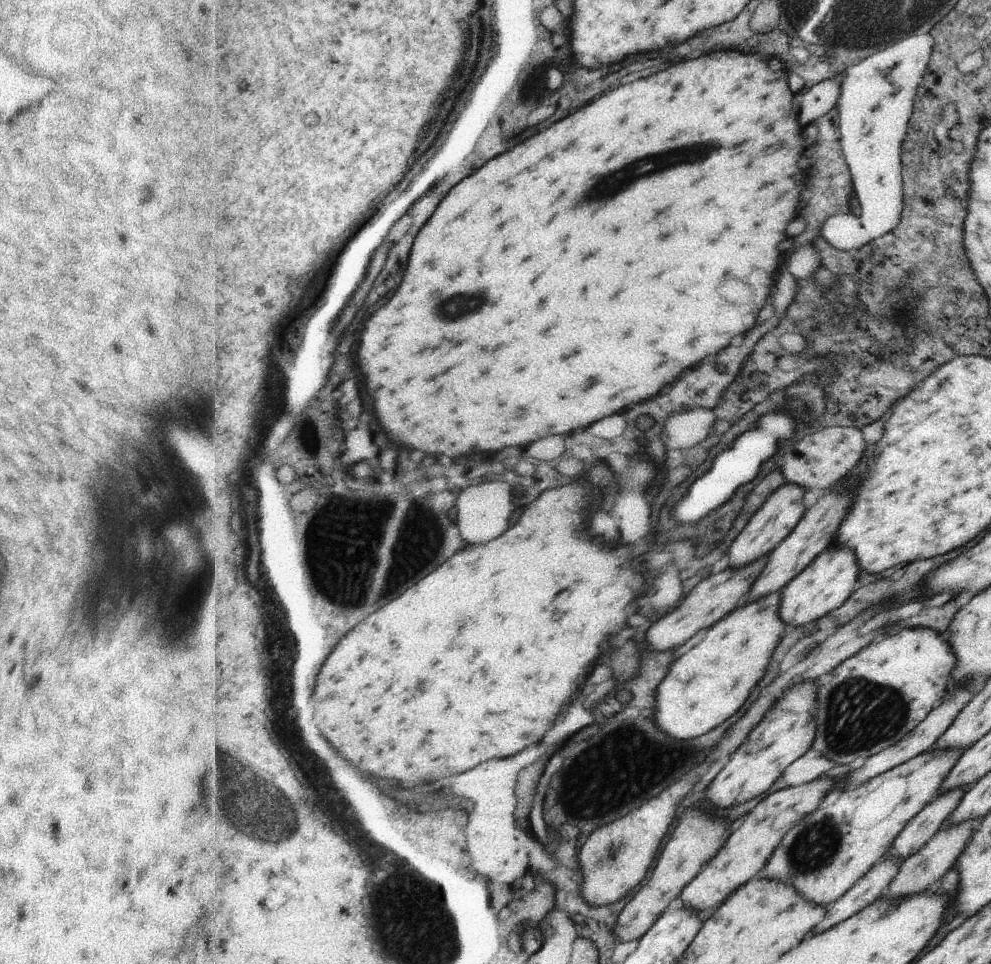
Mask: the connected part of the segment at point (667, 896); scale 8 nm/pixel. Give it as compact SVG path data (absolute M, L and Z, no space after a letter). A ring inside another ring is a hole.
M686 810L682 822L674 830L674 834L664 846L659 854L652 877L639 892L628 901L628 904L620 911L617 919L614 921L614 934L620 941L630 942L638 940L644 936L653 924L661 918L670 906L676 900L681 898L682 891L685 890L686 884L700 872L700 868L720 850L722 840L728 836L726 832L728 824L724 820L716 820L712 814L702 812L702 810Z

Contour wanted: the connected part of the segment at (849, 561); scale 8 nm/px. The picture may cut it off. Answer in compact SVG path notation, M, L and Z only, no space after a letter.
M828 548L826 554L822 554L812 566L794 578L790 586L782 590L782 620L786 620L790 626L807 626L808 629L810 624L818 622L822 616L830 615L832 610L840 608L852 596L858 584L858 574L860 568L852 550Z

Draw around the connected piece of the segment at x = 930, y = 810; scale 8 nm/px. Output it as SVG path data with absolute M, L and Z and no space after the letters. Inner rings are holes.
M964 784L964 788L950 790L946 794L940 794L939 791L937 796L914 816L891 847L890 853L894 854L894 858L900 862L900 865L906 858L910 858L929 844L933 836L941 830L942 824L945 824L949 816L957 810L967 790Z

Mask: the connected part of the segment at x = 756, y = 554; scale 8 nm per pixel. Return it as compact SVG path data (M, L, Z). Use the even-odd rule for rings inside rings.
M786 484L782 490L778 490L772 498L766 500L764 508L760 512L756 512L756 516L752 516L744 534L740 534L738 540L730 546L730 550L728 550L730 566L740 570L740 568L750 566L754 560L760 560L766 554L770 554L796 528L798 520L806 514L808 506L812 506L812 504L814 504L814 498L808 496L808 490L802 486Z

